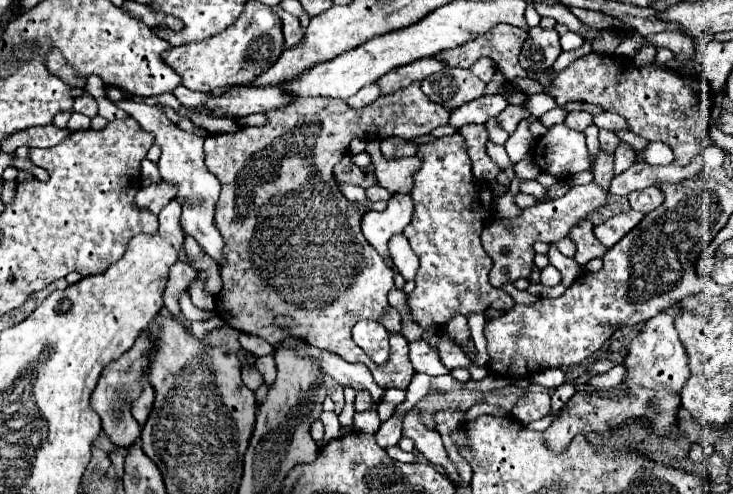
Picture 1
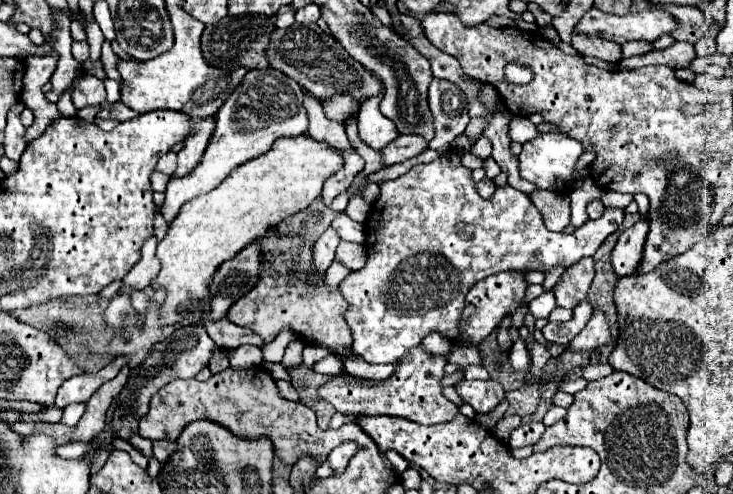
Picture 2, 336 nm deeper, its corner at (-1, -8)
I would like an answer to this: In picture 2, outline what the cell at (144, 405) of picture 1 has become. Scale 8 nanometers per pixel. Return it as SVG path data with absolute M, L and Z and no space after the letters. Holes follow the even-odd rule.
M167 440L153 442L153 456L155 456L161 464L167 462L175 450L177 450L177 444L175 444L175 442L167 442Z

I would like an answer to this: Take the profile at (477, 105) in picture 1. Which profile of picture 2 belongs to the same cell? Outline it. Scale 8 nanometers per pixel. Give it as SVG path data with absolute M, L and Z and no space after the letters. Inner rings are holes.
M409 134L409 136L399 136L397 140L389 142L385 148L379 150L379 154L381 154L383 164L391 166L395 162L405 162L405 160L417 156L425 148L427 148L427 142L421 136Z

